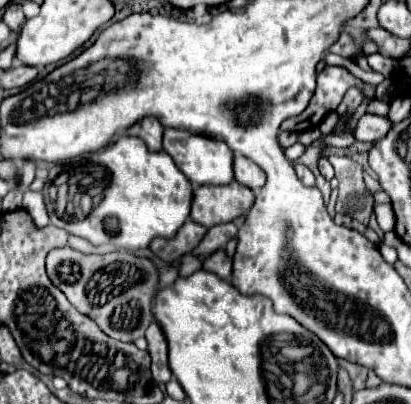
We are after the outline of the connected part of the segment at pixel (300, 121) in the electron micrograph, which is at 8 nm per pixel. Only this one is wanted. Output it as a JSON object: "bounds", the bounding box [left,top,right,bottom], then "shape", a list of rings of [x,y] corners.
{"bounds":[280,66,374,132],"shape":[[[326,66],[316,77],[316,92],[314,92],[308,108],[304,112],[300,112],[298,116],[286,118],[280,128],[292,130],[292,132],[304,132],[304,130],[316,128],[324,120],[326,114],[330,114],[338,108],[342,96],[346,94],[346,90],[350,86],[360,88],[368,96],[374,96],[372,90],[368,86],[364,86],[362,80],[352,76],[346,68]]]}

